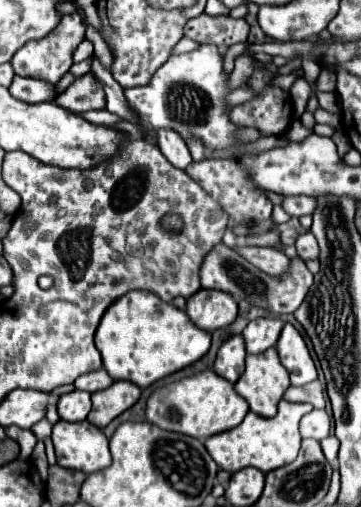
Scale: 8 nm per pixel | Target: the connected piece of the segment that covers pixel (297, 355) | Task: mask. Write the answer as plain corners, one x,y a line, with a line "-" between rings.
290,323
284,325
284,329
278,337
276,349
280,355
280,363
290,373
292,385
306,385
318,377
310,351
308,351
302,335
294,329
294,325
290,325

